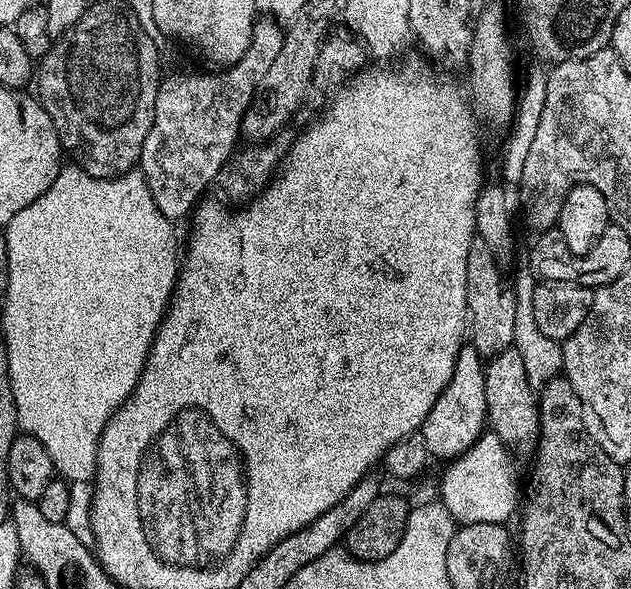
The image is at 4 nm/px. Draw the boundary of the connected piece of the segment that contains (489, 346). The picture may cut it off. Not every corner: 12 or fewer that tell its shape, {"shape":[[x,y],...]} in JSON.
{"shape":[[489,247],[467,252],[467,322],[485,360],[510,349],[515,300]]}

